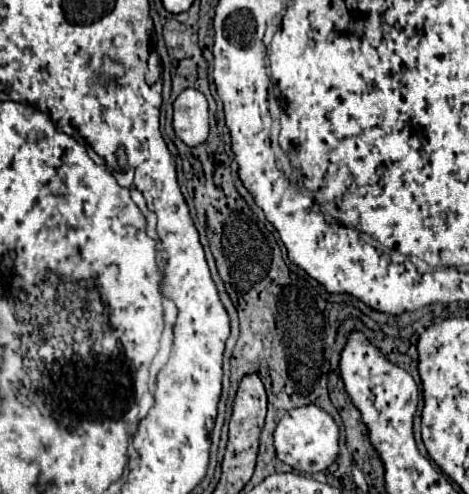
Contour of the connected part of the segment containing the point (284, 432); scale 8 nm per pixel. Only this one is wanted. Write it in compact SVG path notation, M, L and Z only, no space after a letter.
M316 405L290 409L280 419L274 431L274 447L276 447L276 457L288 463L290 467L310 475L320 473L328 469L328 465L338 457L338 425L324 409Z

